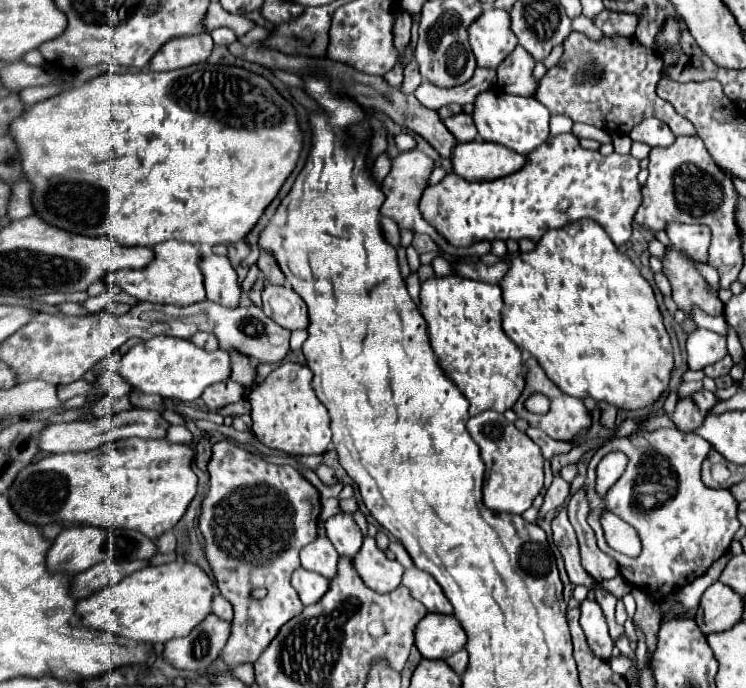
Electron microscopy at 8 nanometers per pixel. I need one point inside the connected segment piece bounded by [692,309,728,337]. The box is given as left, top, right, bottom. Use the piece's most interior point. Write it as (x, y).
(718, 324)

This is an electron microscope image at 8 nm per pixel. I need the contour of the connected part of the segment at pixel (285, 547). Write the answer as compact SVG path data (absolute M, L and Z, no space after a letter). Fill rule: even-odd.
M226 439L212 445L212 459L208 461L208 473L210 473L210 491L202 503L198 527L206 539L206 559L216 579L216 587L234 605L232 635L224 645L224 649L220 651L220 659L232 669L242 663L254 663L260 657L260 653L270 645L270 641L276 637L280 627L302 611L302 601L294 591L294 587L290 585L290 575L294 569L300 567L298 559L300 549L316 539L316 519L320 515L322 505L318 489L310 481L306 481L294 467L272 465L262 457ZM256 587L264 587L268 591L268 595L262 601L250 599L250 591Z

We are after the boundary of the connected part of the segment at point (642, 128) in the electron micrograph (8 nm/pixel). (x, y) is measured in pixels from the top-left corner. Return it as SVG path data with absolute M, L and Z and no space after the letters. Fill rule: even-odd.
M644 119L630 131L630 139L646 143L650 147L668 147L668 145L674 143L676 137L674 137L674 133L668 129L668 125L664 121Z

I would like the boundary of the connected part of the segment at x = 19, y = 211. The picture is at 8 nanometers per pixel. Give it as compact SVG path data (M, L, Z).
M16 181L12 183L12 193L10 193L10 199L8 199L8 217L12 221L18 221L18 219L24 219L28 215L32 215L32 203L30 203L30 183L28 181Z

